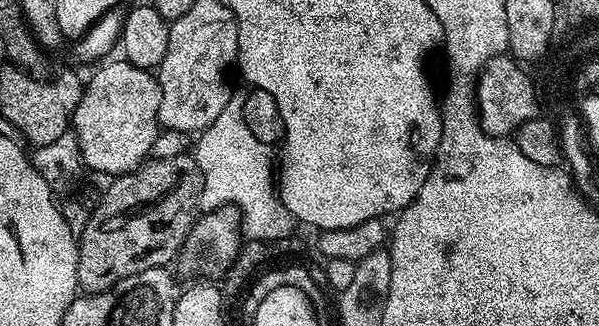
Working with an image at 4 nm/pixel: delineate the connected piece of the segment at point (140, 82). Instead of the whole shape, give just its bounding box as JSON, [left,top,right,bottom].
[72,59,162,179]

